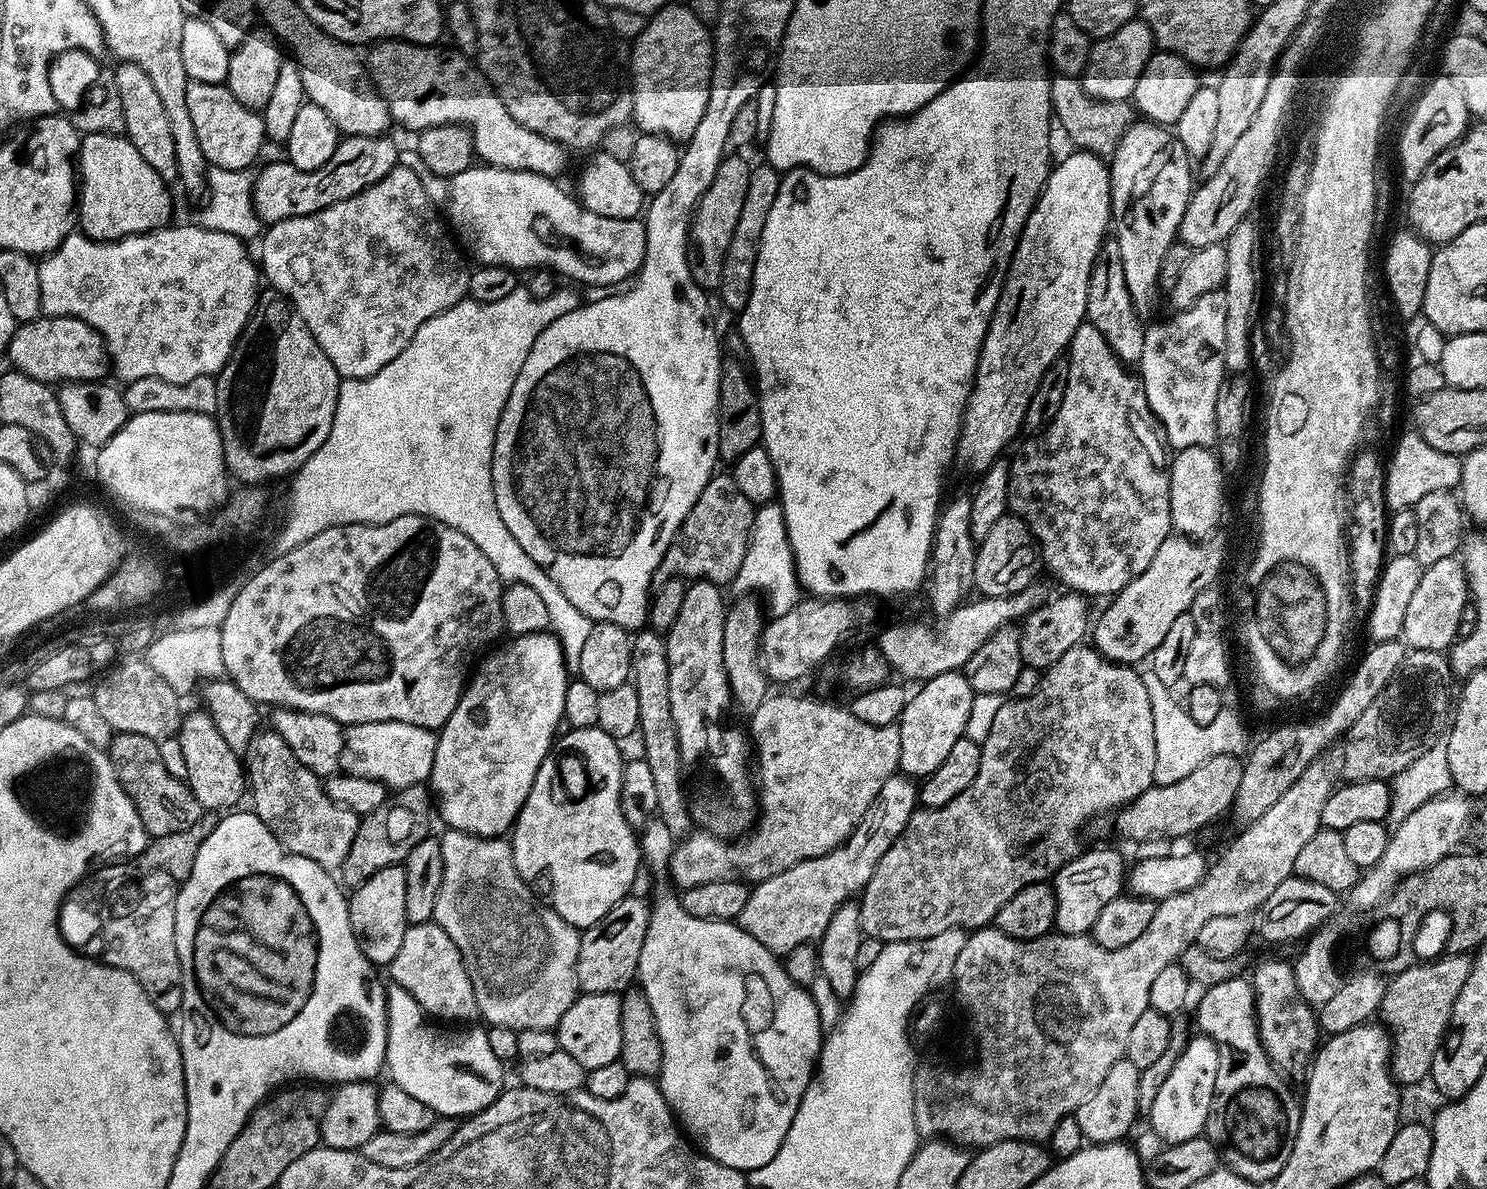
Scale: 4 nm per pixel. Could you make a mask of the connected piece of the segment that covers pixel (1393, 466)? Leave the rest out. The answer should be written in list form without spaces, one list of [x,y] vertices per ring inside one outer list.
[[[1419,434],[1411,435],[1404,436],[1397,442],[1396,449],[1392,452],[1392,461],[1388,466],[1386,464],[1386,475],[1382,480],[1382,497],[1392,512],[1403,508],[1415,508],[1418,498],[1434,494],[1434,490],[1447,492],[1455,489],[1462,474],[1462,460],[1457,453],[1434,450],[1434,446],[1430,446],[1430,442],[1423,440]]]

